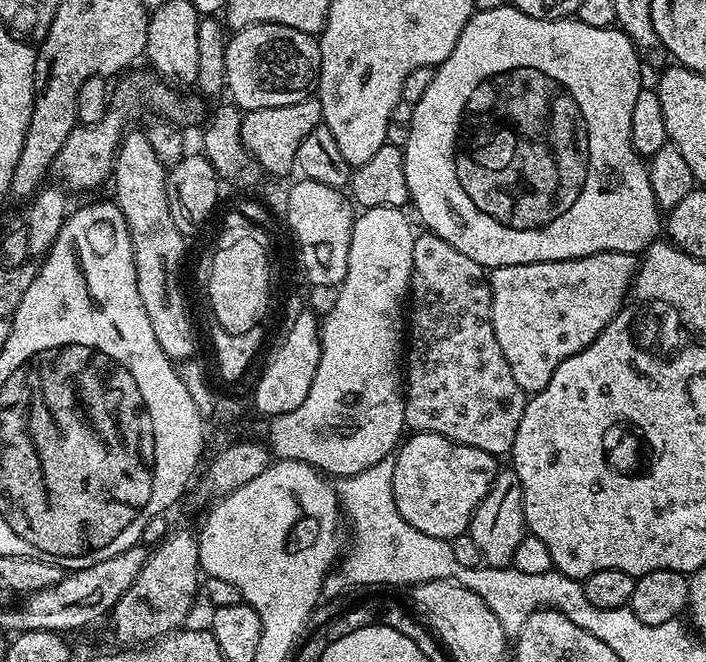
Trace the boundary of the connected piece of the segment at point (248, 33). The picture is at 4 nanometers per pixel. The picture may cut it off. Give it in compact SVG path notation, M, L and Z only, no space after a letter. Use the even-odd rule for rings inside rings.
M251 24L231 33L226 50L226 92L231 103L244 112L270 106L290 106L309 99L320 74L320 46L315 35L281 24Z

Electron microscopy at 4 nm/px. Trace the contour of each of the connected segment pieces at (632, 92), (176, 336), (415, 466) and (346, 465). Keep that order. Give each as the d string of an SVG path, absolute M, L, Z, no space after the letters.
M505 6L498 10L486 10L485 12L473 12L472 17L466 22L450 58L446 58L436 68L434 82L430 82L430 87L426 89L426 94L418 98L418 102L412 105L412 121L410 122L410 138L406 138L404 143L404 165L406 166L406 186L410 197L411 207L416 207L416 212L420 215L423 227L427 231L433 232L438 238L450 242L454 250L462 250L466 258L474 258L485 270L501 268L502 266L518 266L519 264L537 264L538 262L554 262L555 260L573 260L582 258L590 254L599 252L630 252L633 254L643 253L649 244L657 239L656 236L662 232L662 210L656 204L654 190L650 190L650 178L645 161L637 154L630 138L630 110L634 110L634 101L642 87L640 81L640 60L641 53L637 51L630 38L620 27L599 28L598 26L586 26L586 22L575 18L565 18L562 20L543 20L534 18L530 14L522 14L517 8Z
M125 131L112 164L111 195L118 210L122 210L122 218L126 218L126 226L130 230L138 294L142 298L142 306L146 306L150 326L154 326L154 338L158 338L158 346L162 346L171 360L183 362L195 353L192 351L196 348L196 332L192 329L188 304L180 289L180 259L184 256L186 238L178 226L174 226L166 198L167 181L166 165L158 162L158 156L150 147L147 131Z
M412 432L399 445L394 456L392 489L394 490L394 502L398 506L398 514L402 514L402 518L406 518L410 526L414 526L414 530L422 530L422 534L430 534L434 538L442 538L451 542L456 536L467 533L474 510L480 505L482 498L486 498L497 471L497 457L486 454L486 450L478 450L474 446L465 444L455 444L453 440L442 434Z
M365 208L353 219L350 258L348 259L348 269L344 275L344 282L339 285L337 292L340 293L337 294L336 301L333 302L332 309L328 312L328 317L325 320L323 317L320 324L320 357L314 374L314 382L310 382L310 390L306 394L305 400L302 401L302 406L273 416L267 421L268 437L266 437L266 443L271 455L276 460L301 460L329 477L339 478L358 474L362 470L391 457L394 449L401 443L406 432L404 422L405 385L402 383L402 345L406 340L406 301L410 296L412 259L414 258L414 242L416 241L414 231L412 232L412 224L403 216L404 214L399 208Z

